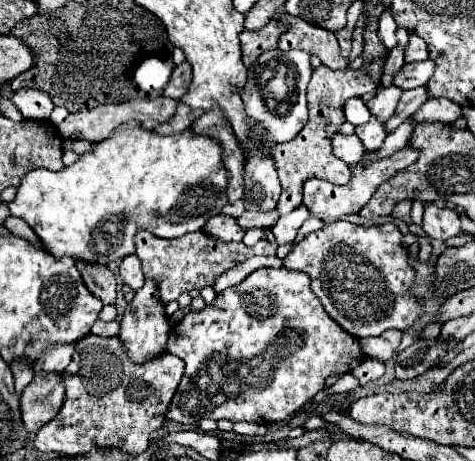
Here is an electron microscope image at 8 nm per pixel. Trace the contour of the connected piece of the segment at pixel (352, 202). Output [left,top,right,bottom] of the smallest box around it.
[304,147,418,223]

